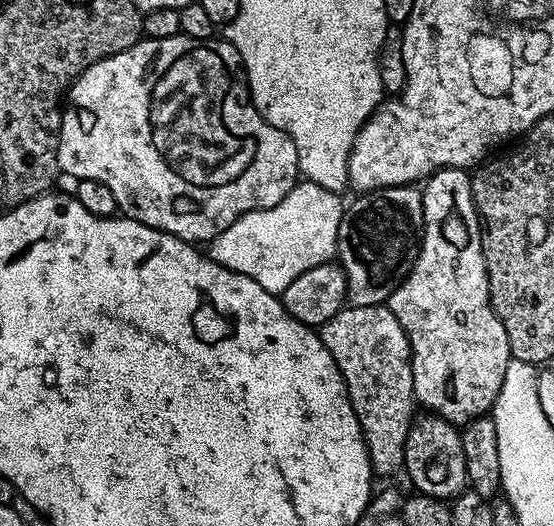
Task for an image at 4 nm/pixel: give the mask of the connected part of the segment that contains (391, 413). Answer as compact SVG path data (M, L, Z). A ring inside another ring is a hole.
M389 306L343 307L327 324L321 325L324 346L332 354L346 383L348 398L360 422L362 437L370 455L370 465L379 477L403 467L406 439L415 419L416 401L410 339Z

